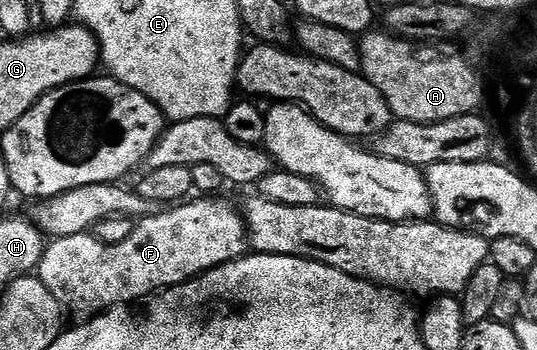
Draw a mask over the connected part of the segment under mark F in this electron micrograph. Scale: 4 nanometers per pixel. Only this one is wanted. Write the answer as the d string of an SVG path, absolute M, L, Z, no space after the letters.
M191 199L157 211L151 217L144 217L132 228L125 243L106 245L90 232L56 237L44 248L37 276L45 283L45 287L49 287L53 299L57 299L64 310L87 313L83 315L98 315L112 309L114 305L139 303L162 290L173 289L219 265L238 261L248 252L249 241L245 236L242 212L236 206L234 209L227 201L215 200L219 199Z

